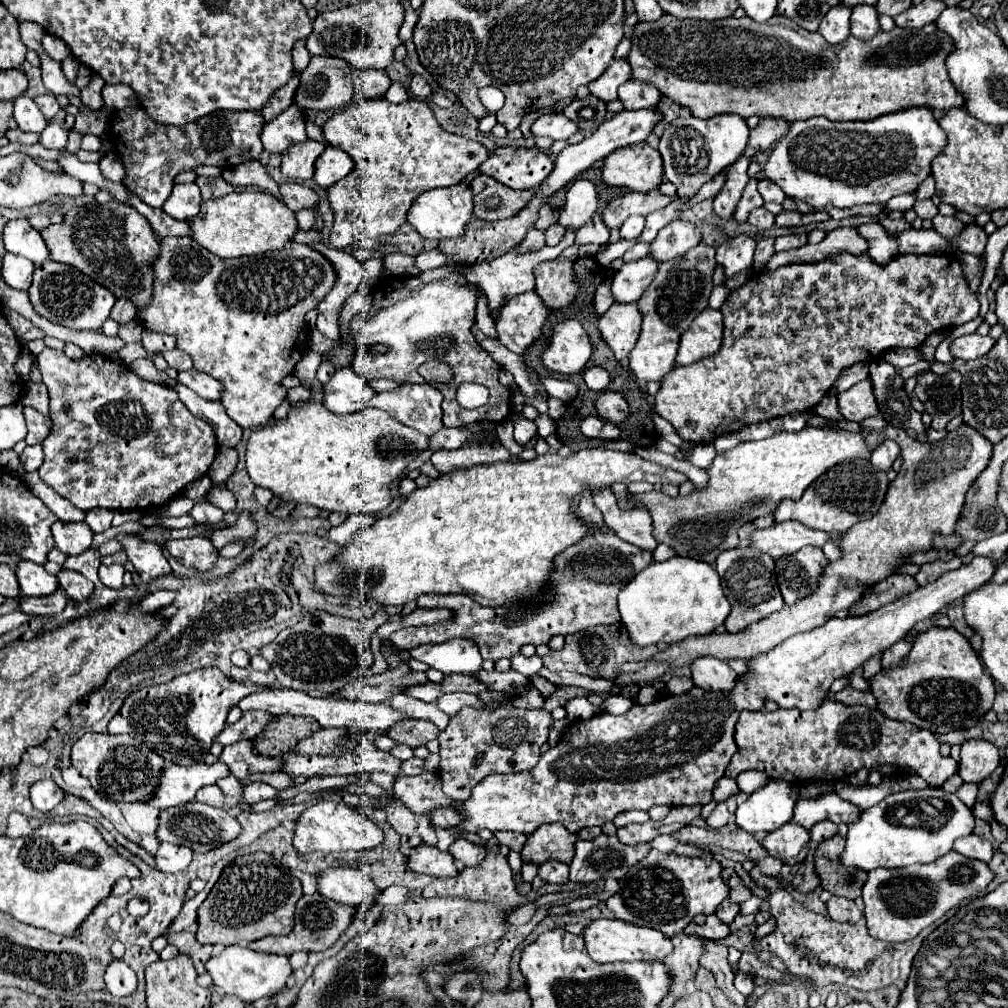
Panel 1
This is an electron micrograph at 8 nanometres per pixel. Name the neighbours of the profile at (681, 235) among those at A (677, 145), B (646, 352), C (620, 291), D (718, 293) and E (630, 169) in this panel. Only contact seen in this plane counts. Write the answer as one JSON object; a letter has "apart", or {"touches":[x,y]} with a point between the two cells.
{"A":{"touches":[662,226]},"B":{"touches":[681,255]},"C":{"touches":[654,257]},"D":"apart","E":"apart"}

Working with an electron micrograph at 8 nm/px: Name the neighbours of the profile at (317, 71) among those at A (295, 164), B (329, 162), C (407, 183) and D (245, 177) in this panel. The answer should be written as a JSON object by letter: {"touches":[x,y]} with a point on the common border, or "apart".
{"A":"apart","B":"apart","C":{"touches":[346,106]},"D":"apart"}

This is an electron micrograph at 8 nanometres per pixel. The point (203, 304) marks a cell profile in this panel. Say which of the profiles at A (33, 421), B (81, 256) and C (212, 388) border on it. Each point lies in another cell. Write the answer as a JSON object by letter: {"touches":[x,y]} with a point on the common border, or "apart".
{"A":"apart","B":{"touches":[153,276]},"C":{"touches":[212,377]}}

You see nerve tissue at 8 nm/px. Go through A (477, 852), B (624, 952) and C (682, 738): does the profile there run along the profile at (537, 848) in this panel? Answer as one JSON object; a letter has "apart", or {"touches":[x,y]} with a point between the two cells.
{"A":"apart","B":"apart","C":{"touches":[564,827]}}

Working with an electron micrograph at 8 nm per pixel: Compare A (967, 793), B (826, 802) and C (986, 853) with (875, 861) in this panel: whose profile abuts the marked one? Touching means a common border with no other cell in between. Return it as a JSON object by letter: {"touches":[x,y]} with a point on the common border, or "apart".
{"A":{"touches":[962,802]},"B":{"touches":[856,818]},"C":{"touches":[961,837]}}

